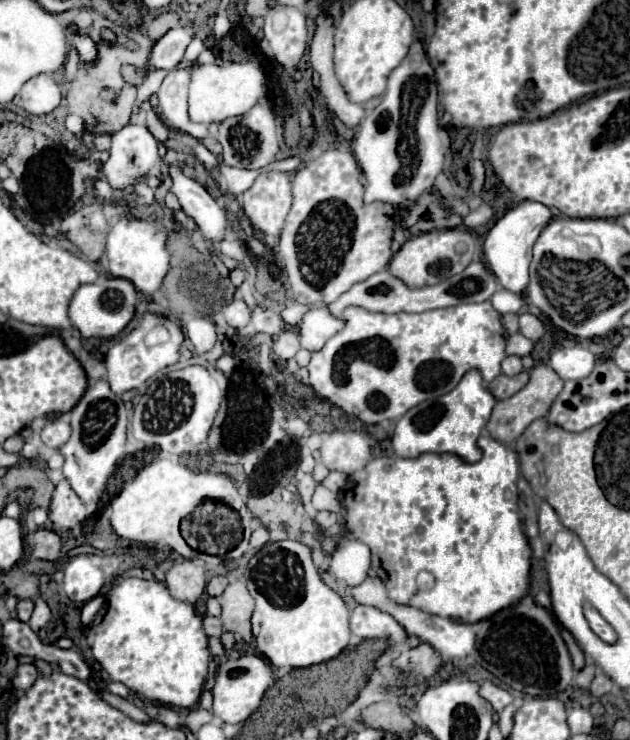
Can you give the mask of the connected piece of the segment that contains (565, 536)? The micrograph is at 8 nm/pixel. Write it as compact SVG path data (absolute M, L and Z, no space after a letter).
M562 530L556 534L553 544L555 544L559 550L567 550L573 543L573 540L578 540L573 532Z

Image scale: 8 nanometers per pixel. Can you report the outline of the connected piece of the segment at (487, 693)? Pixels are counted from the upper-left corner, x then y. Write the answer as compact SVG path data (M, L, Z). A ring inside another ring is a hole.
M491 680L479 682L479 694L493 706L495 712L501 712L507 704L513 702L513 694L509 694L509 692L503 690L501 686L493 684Z

